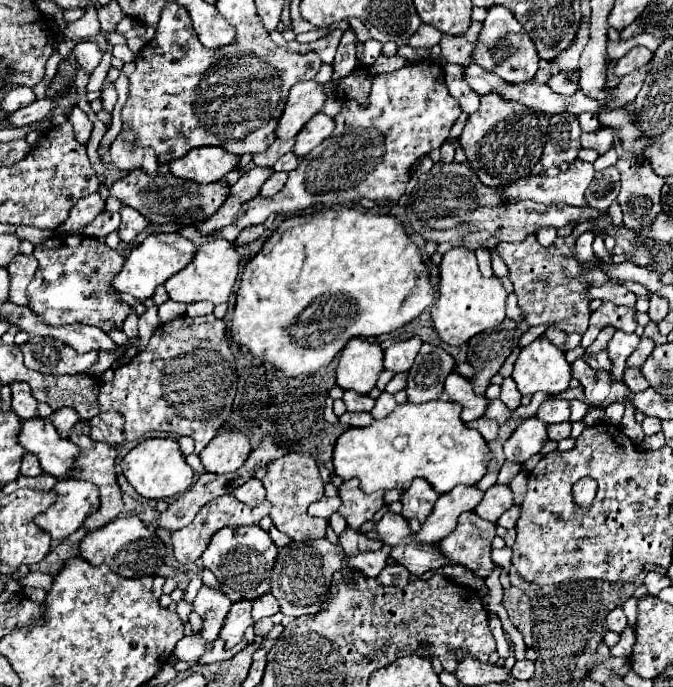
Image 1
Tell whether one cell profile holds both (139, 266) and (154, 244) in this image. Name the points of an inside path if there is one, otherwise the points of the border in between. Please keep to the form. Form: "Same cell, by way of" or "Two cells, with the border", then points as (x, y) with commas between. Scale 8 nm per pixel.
Same cell, by way of (144, 255)

